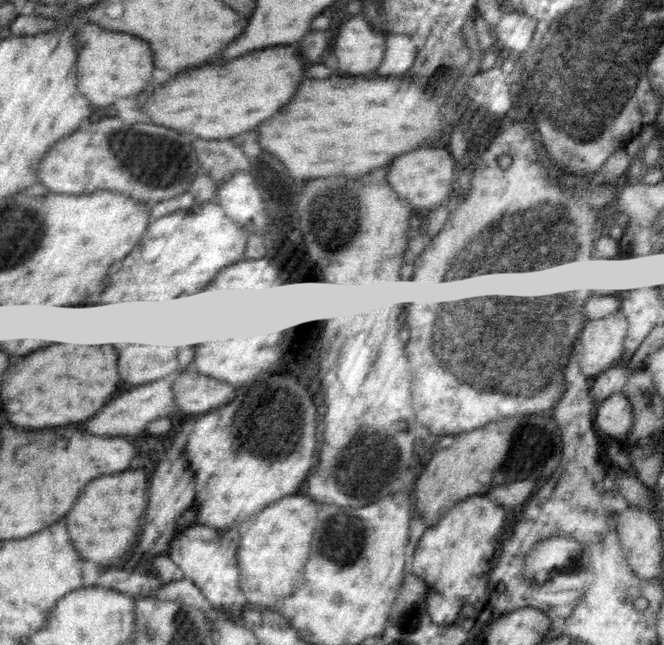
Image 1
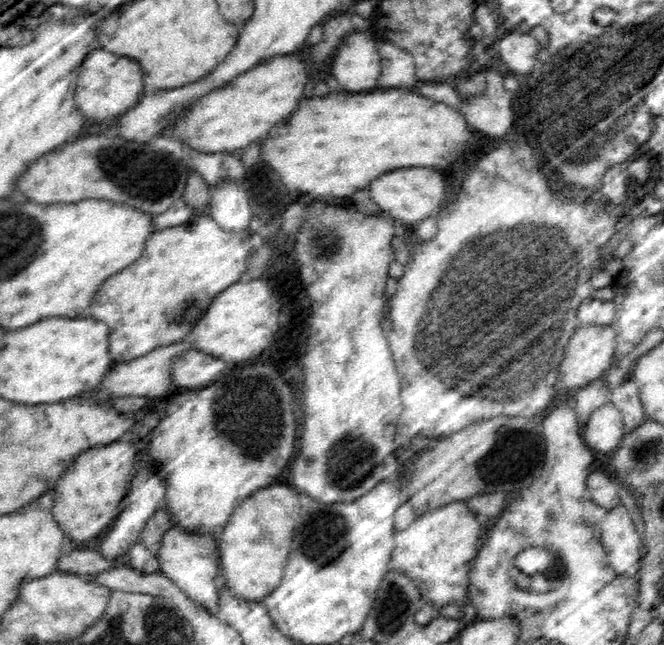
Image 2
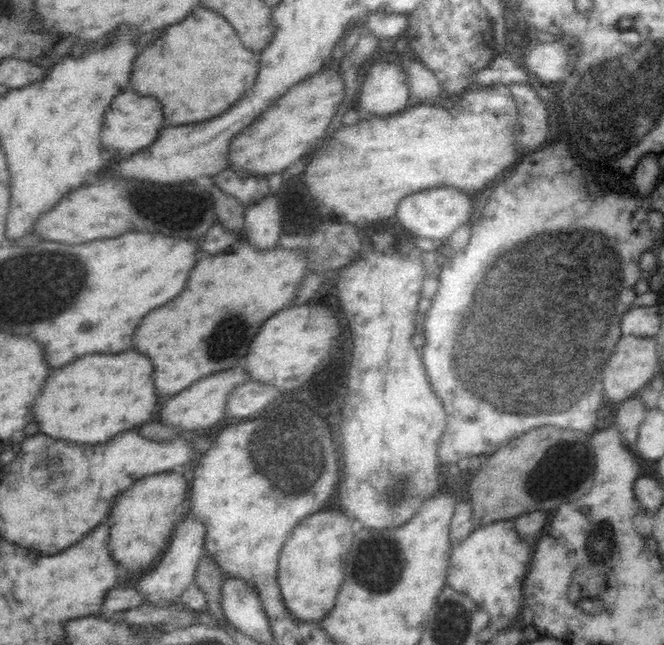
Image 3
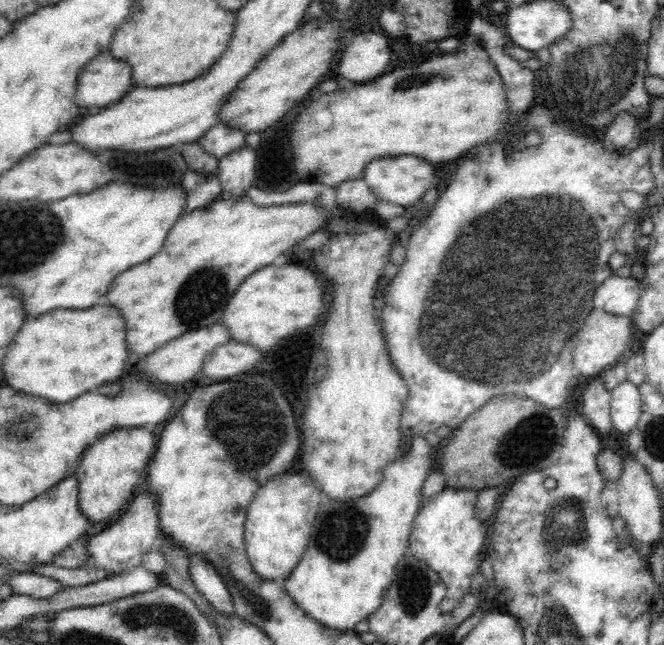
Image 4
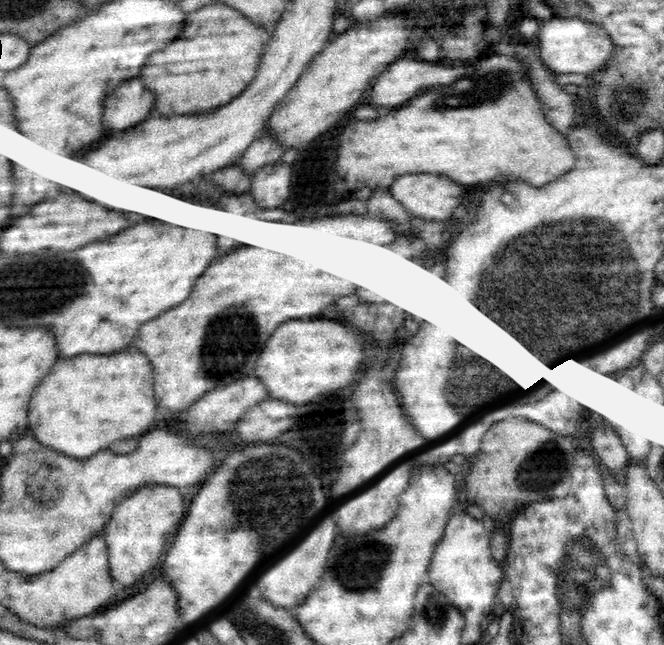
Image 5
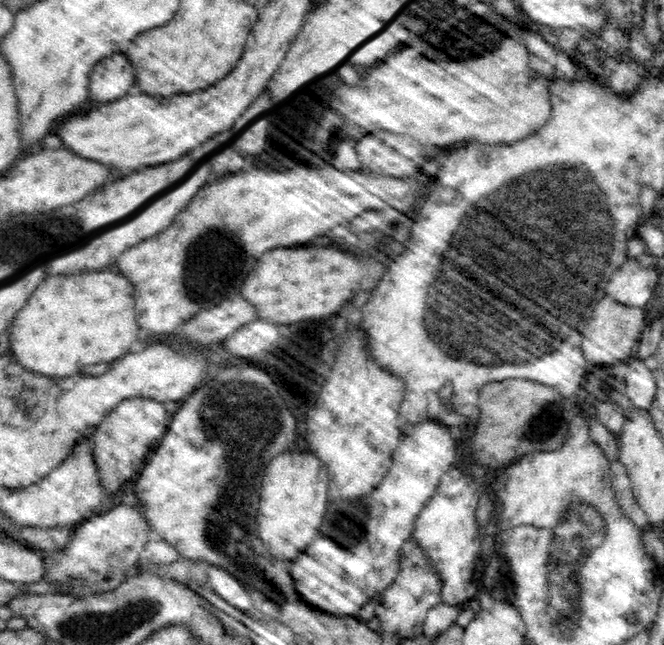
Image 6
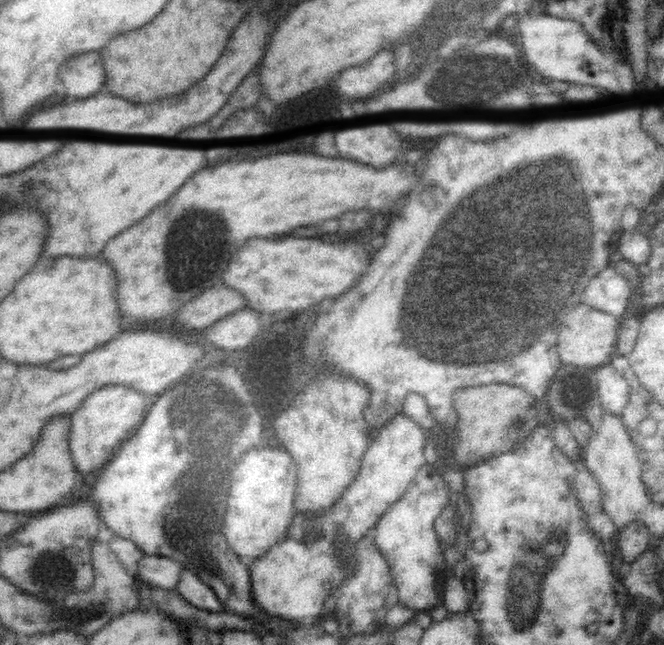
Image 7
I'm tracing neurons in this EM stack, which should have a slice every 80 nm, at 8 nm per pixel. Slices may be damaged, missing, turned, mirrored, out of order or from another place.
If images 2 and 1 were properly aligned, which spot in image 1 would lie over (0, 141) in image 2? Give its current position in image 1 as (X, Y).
(5, 126)

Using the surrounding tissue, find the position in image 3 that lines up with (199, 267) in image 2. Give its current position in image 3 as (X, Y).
(236, 299)

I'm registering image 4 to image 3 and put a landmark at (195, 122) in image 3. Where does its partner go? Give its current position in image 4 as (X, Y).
(172, 84)

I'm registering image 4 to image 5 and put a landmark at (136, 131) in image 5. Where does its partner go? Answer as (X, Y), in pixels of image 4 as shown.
(106, 104)

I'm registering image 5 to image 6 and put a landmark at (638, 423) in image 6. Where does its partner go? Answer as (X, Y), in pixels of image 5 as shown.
(637, 466)

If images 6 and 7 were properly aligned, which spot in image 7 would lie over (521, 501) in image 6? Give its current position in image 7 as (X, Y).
(488, 506)

